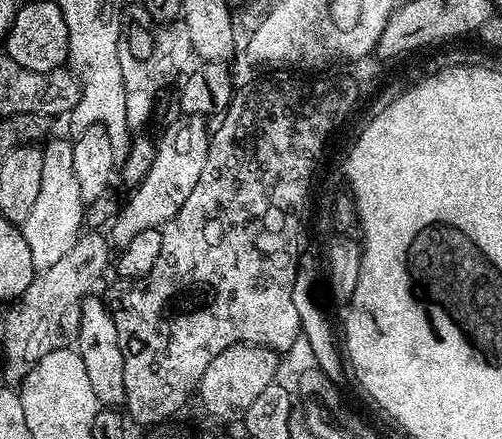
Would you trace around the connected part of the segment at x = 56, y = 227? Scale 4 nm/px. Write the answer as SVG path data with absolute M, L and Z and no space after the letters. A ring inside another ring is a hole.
M51 138L42 145L43 161L41 162L41 191L37 193L37 203L33 205L29 218L21 225L25 242L29 242L29 255L33 257L33 266L42 270L61 262L69 250L73 250L85 228L85 201L81 198L81 186L77 186L77 174L73 170L74 143L68 140Z

